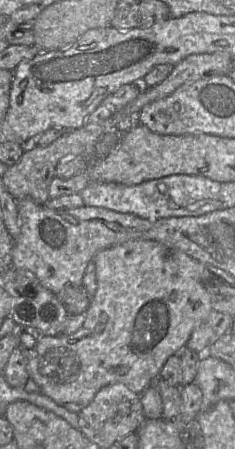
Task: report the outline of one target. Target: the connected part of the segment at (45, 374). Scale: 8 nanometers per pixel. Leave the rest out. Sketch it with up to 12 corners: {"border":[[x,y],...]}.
{"border":[[132,240],[98,252],[82,327],[23,347],[76,414],[138,395],[213,311],[205,265]]}

